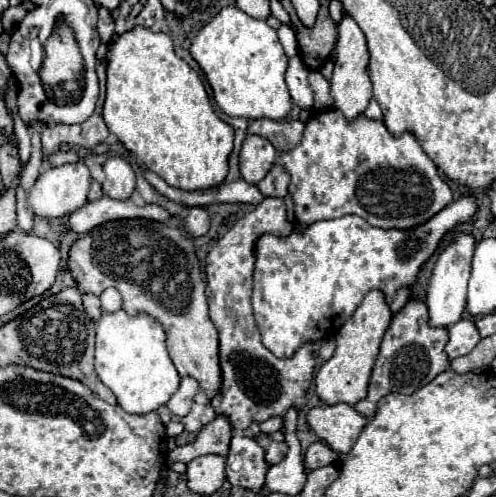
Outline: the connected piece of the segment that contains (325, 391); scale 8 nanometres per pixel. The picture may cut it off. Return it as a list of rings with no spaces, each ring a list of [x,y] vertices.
[[[378,290],[368,292],[366,298],[362,300],[362,304],[352,314],[352,318],[346,320],[346,324],[336,334],[334,356],[328,362],[324,362],[316,374],[316,394],[324,404],[328,404],[328,406],[338,404],[338,402],[356,404],[366,398],[370,372],[376,362],[382,336],[390,326],[390,320],[392,320],[392,312],[390,312],[388,304],[384,302],[384,294]]]

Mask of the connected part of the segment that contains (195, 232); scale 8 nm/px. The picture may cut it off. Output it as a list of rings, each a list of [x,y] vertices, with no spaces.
[[[192,206],[186,216],[186,232],[190,236],[204,236],[208,232],[208,228],[210,228],[210,216],[208,216],[206,208]]]

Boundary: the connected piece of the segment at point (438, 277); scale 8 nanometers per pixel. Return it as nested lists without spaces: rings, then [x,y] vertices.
[[[458,234],[456,240],[440,254],[426,294],[426,306],[428,306],[428,324],[432,328],[450,328],[450,324],[456,324],[464,310],[466,310],[466,284],[470,278],[470,262],[474,254],[474,236],[472,234]]]

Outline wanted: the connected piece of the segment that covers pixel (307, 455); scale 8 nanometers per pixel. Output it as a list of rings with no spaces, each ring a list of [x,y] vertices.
[[[314,442],[304,452],[304,460],[302,460],[304,472],[308,474],[308,472],[312,472],[316,468],[322,468],[326,464],[334,464],[336,458],[338,458],[338,454],[332,452],[328,446],[324,446],[322,442]]]

